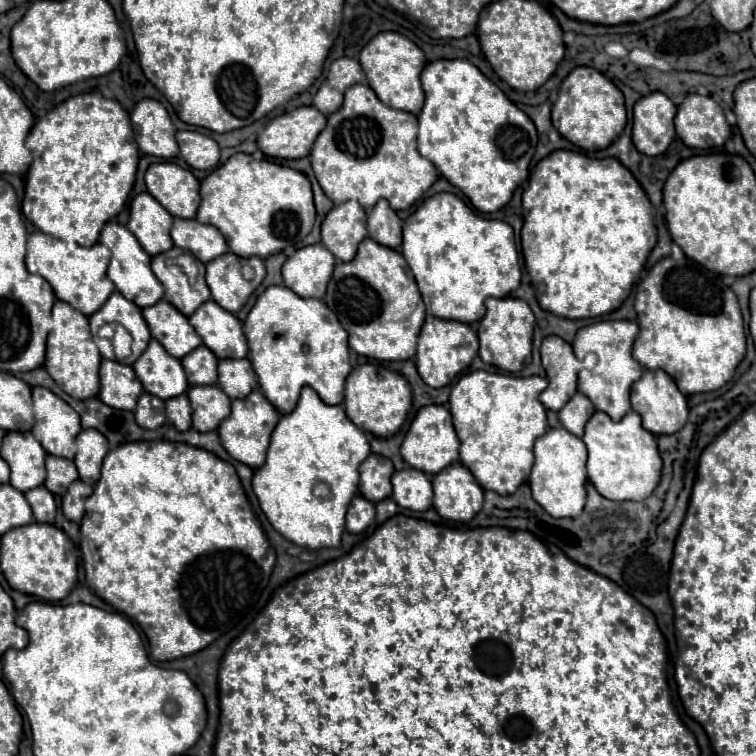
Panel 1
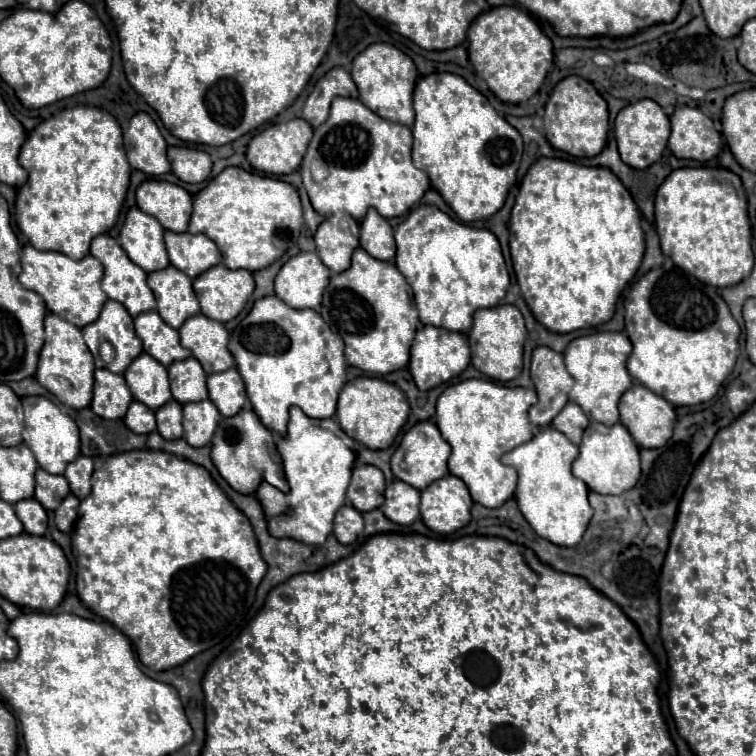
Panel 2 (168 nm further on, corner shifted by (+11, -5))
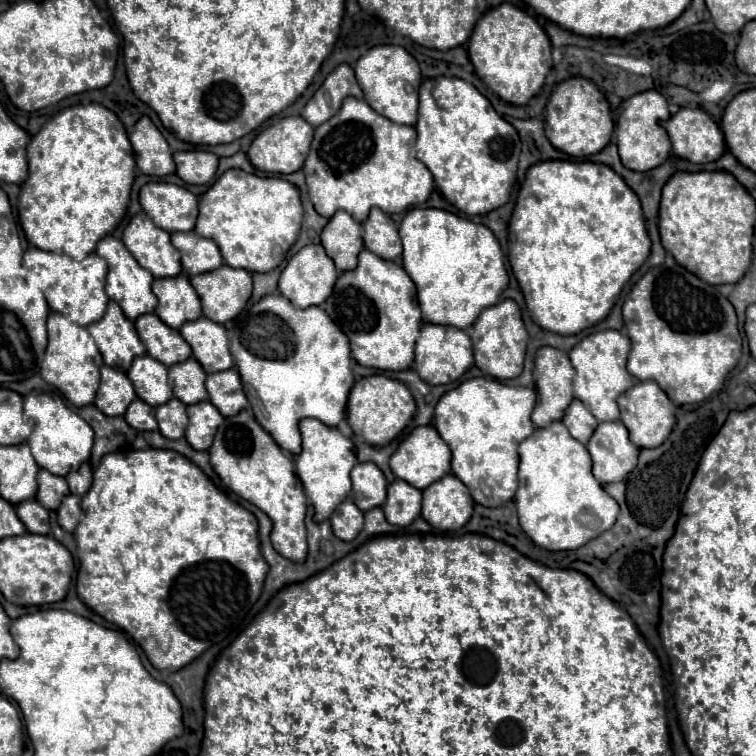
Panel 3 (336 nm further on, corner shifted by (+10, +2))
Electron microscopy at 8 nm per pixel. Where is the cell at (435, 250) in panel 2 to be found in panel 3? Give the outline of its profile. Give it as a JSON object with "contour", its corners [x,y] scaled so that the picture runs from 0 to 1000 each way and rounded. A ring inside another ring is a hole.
{"contour":[[[544,275],[528,299],[533,317],[533,354],[552,378],[560,423],[618,434],[636,407],[657,402],[673,376],[668,339],[655,310],[618,288],[578,275]]]}

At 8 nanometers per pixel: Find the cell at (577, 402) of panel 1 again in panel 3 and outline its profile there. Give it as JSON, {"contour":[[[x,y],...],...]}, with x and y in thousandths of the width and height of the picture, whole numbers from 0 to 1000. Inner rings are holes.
{"contour":[[[763,526],[753,534],[742,558],[750,563],[755,577],[761,582],[766,582],[769,587],[776,587],[779,577],[784,574],[784,566],[790,566],[790,561],[792,561],[792,556]]]}

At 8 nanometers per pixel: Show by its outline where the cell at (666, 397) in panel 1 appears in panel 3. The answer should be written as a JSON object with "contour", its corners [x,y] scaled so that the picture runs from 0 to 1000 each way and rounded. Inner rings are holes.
{"contour":[[[843,505],[832,516],[827,516],[816,532],[821,542],[821,558],[829,563],[837,587],[843,587],[845,593],[866,593],[880,585],[893,561],[894,538],[866,505]]]}

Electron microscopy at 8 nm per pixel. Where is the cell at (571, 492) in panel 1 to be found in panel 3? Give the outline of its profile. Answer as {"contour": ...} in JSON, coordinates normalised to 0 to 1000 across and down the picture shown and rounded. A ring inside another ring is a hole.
{"contour":[[[731,558],[721,566],[710,566],[700,579],[694,579],[687,587],[687,646],[681,653],[687,693],[694,698],[700,712],[724,728],[761,728],[795,706],[798,701],[806,701],[816,688],[816,664],[795,646],[795,640],[782,627],[782,603],[766,582],[761,582],[745,558]],[[782,677],[790,688],[790,698],[771,696],[766,690],[766,680]]]}

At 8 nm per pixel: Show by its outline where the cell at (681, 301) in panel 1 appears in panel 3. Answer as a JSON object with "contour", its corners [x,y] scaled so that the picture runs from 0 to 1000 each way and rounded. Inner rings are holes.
{"contour":[[[888,347],[861,354],[829,389],[824,423],[835,447],[829,489],[845,503],[869,505],[893,537],[917,534],[954,516],[962,492],[980,471],[980,442],[970,402],[948,384]]]}

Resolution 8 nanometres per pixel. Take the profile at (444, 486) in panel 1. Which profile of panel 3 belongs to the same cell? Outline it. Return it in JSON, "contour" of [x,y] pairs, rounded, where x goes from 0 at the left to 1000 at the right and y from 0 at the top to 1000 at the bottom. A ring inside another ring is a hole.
{"contour":[[[599,627],[560,648],[560,685],[578,701],[607,701],[626,680],[620,646]]]}

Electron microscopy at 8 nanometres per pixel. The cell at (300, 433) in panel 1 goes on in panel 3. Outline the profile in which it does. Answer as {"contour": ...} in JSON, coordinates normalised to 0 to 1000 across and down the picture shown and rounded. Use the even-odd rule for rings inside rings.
{"contour":[[[401,553],[396,558],[396,569],[398,569],[398,579],[401,579],[401,593],[396,601],[390,601],[390,619],[393,619],[393,630],[401,640],[403,656],[411,661],[411,667],[417,672],[414,688],[419,693],[425,693],[438,685],[443,672],[464,651],[462,624],[472,614],[472,606],[470,606],[464,579],[456,579],[448,571],[448,566],[433,563],[417,553]]]}

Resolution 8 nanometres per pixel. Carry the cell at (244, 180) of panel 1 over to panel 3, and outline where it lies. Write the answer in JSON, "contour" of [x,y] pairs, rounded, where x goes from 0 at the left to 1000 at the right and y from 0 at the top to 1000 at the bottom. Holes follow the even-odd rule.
{"contour":[[[316,222],[298,225],[263,262],[258,307],[287,320],[300,352],[356,360],[390,323],[401,291],[396,251],[377,235],[340,233]]]}

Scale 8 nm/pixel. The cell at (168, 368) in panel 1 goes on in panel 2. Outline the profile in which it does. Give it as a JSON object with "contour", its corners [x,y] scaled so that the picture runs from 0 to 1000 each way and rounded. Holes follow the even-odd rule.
{"contour":[[[188,467],[185,475],[177,475],[172,480],[164,501],[177,528],[204,544],[228,528],[220,485],[193,467]]]}

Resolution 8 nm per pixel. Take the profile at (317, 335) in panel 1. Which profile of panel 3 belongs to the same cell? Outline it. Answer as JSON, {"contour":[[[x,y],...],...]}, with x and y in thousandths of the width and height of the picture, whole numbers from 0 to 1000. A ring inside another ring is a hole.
{"contour":[[[356,389],[348,392],[327,418],[321,437],[313,439],[313,447],[306,450],[306,468],[311,476],[311,487],[319,495],[319,505],[324,513],[324,524],[340,550],[340,558],[385,601],[398,595],[398,574],[396,556],[409,550],[430,558],[433,563],[446,563],[448,556],[456,553],[456,534],[462,516],[467,511],[464,492],[464,463],[459,444],[435,423],[433,413],[422,405],[409,405],[403,410],[390,407],[377,392]]]}

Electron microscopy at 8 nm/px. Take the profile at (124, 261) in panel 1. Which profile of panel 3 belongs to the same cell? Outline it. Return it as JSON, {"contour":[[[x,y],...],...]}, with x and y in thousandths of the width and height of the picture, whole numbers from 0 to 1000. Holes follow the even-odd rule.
{"contour":[[[139,312],[131,317],[128,331],[126,331],[134,341],[142,344],[144,349],[144,362],[142,362],[142,378],[139,386],[144,389],[147,397],[152,397],[155,402],[160,402],[165,418],[171,418],[171,423],[179,423],[181,418],[192,415],[192,413],[202,413],[208,405],[208,394],[200,384],[202,376],[202,362],[192,354],[187,354],[181,349],[181,344],[173,339],[173,333],[165,328],[165,323],[149,312]]]}

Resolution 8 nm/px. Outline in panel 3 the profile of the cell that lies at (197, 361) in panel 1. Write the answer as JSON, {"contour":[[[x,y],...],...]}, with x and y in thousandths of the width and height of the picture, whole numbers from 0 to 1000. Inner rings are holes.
{"contour":[[[258,474],[229,481],[224,487],[224,508],[229,513],[229,521],[242,534],[261,534],[261,529],[274,529],[271,500],[274,495]]]}

